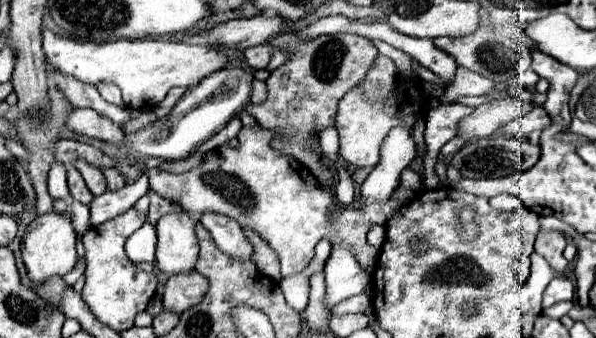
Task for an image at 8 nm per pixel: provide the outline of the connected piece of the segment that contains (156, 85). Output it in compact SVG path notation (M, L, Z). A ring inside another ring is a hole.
M42 29L42 47L46 65L56 73L72 75L82 83L112 83L120 87L122 99L132 109L144 109L158 105L172 87L190 87L208 77L210 73L226 67L226 55L210 45L186 45L174 41L150 41L150 39L120 39L106 43L80 43L70 37L54 35L50 29Z

